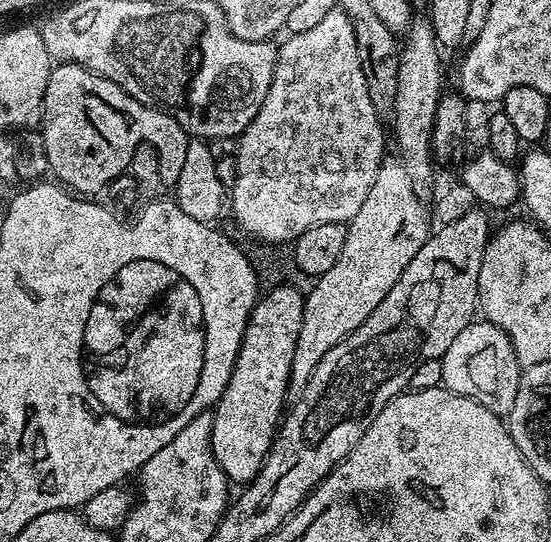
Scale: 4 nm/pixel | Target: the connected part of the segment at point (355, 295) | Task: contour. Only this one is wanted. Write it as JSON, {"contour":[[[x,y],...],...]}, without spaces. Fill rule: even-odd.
{"contour":[[[415,17],[400,46],[399,81],[392,110],[392,150],[383,154],[382,164],[368,190],[364,205],[348,222],[344,249],[336,265],[332,265],[328,273],[317,276],[313,280],[314,288],[305,292],[300,337],[296,341],[296,353],[292,353],[290,370],[289,394],[294,397],[302,392],[324,353],[328,353],[328,349],[344,341],[344,337],[351,335],[357,327],[364,325],[364,321],[368,321],[368,317],[372,317],[376,305],[384,301],[408,261],[420,253],[432,234],[432,215],[427,200],[426,203],[422,200],[418,190],[422,183],[430,179],[430,138],[444,88],[442,59],[438,56],[440,44],[434,36],[429,18]]]}

